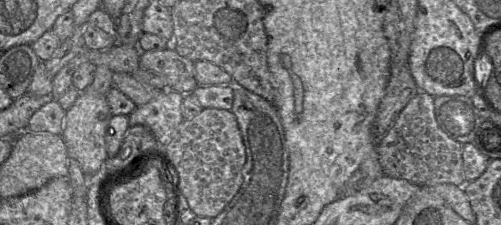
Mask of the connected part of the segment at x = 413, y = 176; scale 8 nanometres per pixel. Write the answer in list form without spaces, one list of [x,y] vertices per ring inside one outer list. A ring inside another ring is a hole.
[[[420,90],[376,143],[378,160],[384,175],[404,179],[418,186],[453,184],[463,187],[466,180],[462,147],[461,143],[450,138],[438,126],[434,114],[434,97]]]

